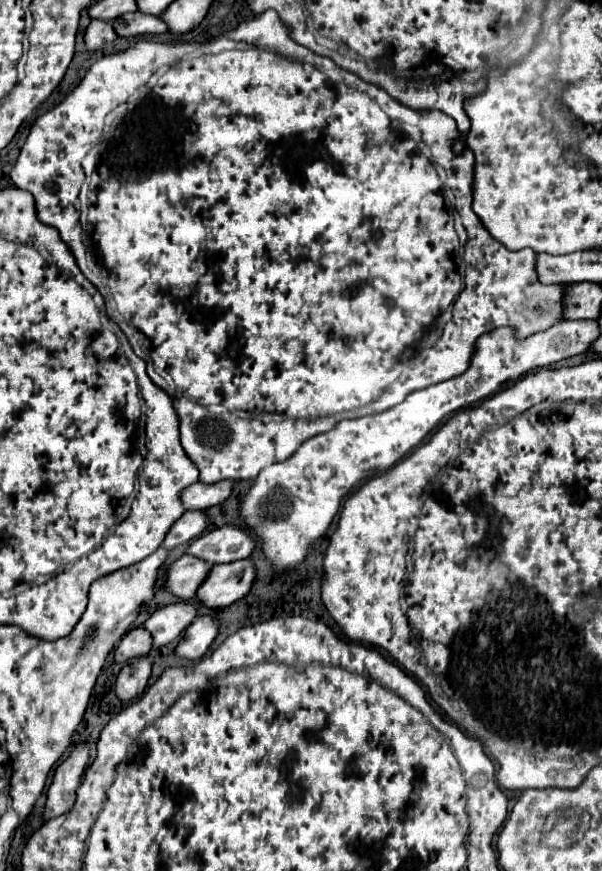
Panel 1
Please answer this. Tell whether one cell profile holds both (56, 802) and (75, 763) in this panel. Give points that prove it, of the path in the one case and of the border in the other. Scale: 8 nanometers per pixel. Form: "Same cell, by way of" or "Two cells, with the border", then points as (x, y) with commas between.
Same cell, by way of (60, 774)

